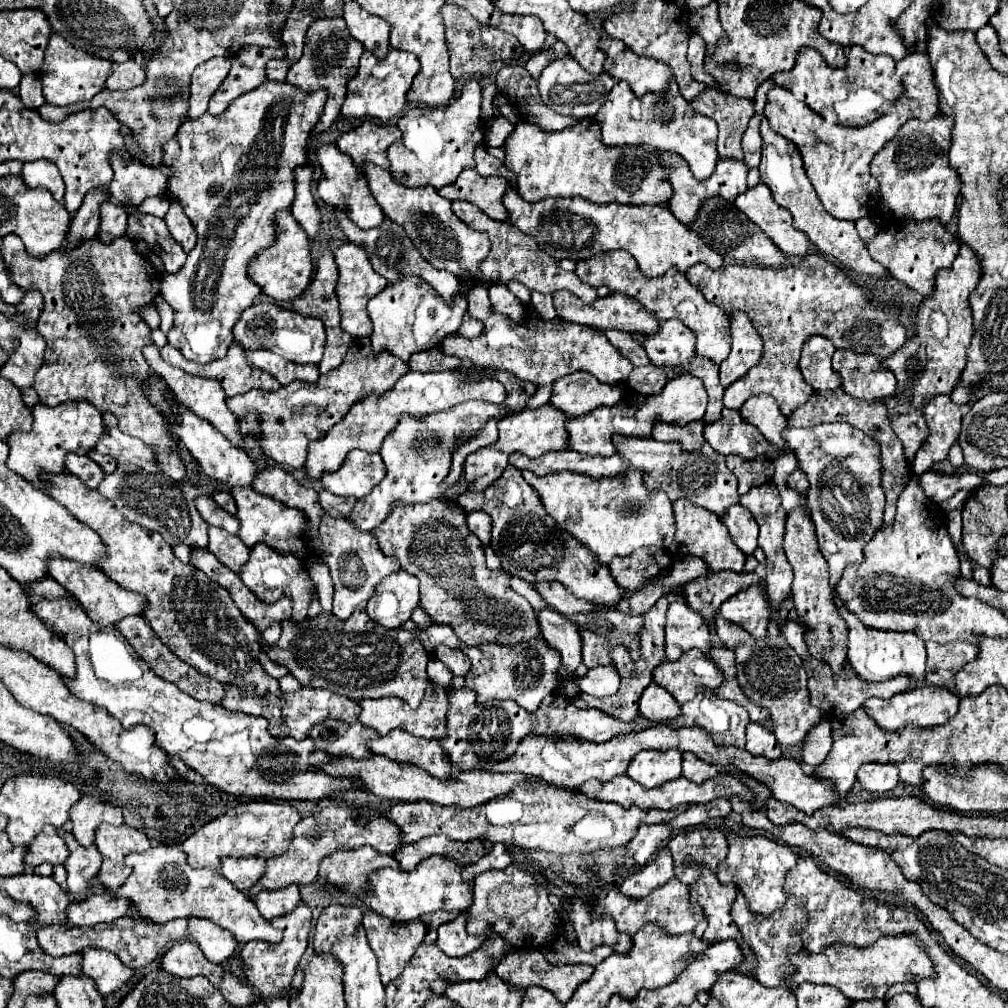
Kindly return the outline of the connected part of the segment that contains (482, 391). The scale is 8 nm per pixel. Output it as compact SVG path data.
M408 371L398 383L386 391L384 395L372 395L366 397L350 407L350 411L344 415L340 423L336 423L322 439L310 443L308 447L308 459L306 459L306 473L310 479L320 479L324 473L338 471L338 467L344 463L346 453L352 449L364 449L368 453L378 453L384 437L394 429L400 415L406 411L414 417L422 417L426 413L450 409L462 401L468 399L480 399L486 403L502 403L506 399L506 391L500 381L496 379L482 379L480 383L474 381L462 381L464 375L458 375L458 371L442 371L442 373L418 373Z

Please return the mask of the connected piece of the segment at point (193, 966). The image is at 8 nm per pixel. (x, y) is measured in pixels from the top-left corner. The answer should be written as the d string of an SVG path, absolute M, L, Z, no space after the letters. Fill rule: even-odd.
M184 941L184 943L176 943L164 957L162 957L162 969L166 969L172 975L178 977L196 977L196 975L204 975L210 979L210 983L214 987L218 987L220 977L224 973L224 969L220 965L208 963L204 953L200 951L200 947L196 943Z

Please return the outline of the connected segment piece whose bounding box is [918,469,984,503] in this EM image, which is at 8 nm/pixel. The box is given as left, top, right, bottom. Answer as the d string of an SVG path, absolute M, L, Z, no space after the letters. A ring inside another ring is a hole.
M932 469L926 471L920 479L918 479L920 487L924 489L926 497L930 497L934 503L944 503L946 499L950 499L958 489L978 489L984 479L980 475L974 473L964 473L964 475L940 475L934 473Z

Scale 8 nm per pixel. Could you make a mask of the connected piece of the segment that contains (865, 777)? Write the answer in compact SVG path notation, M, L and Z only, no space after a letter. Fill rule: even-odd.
M882 763L862 765L858 771L858 781L862 789L872 791L872 793L886 793L900 783L898 769L890 763L888 765L882 765Z

